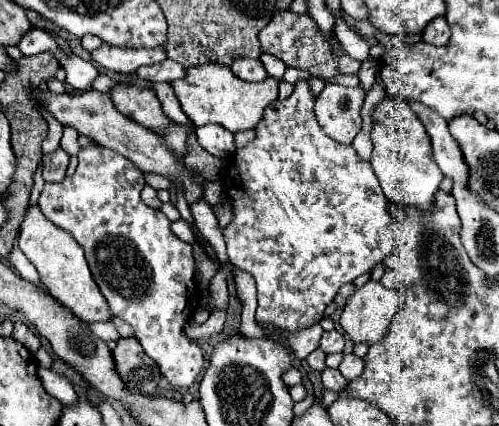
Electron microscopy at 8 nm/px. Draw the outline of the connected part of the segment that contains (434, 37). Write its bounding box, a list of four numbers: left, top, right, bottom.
[423,16,451,46]

